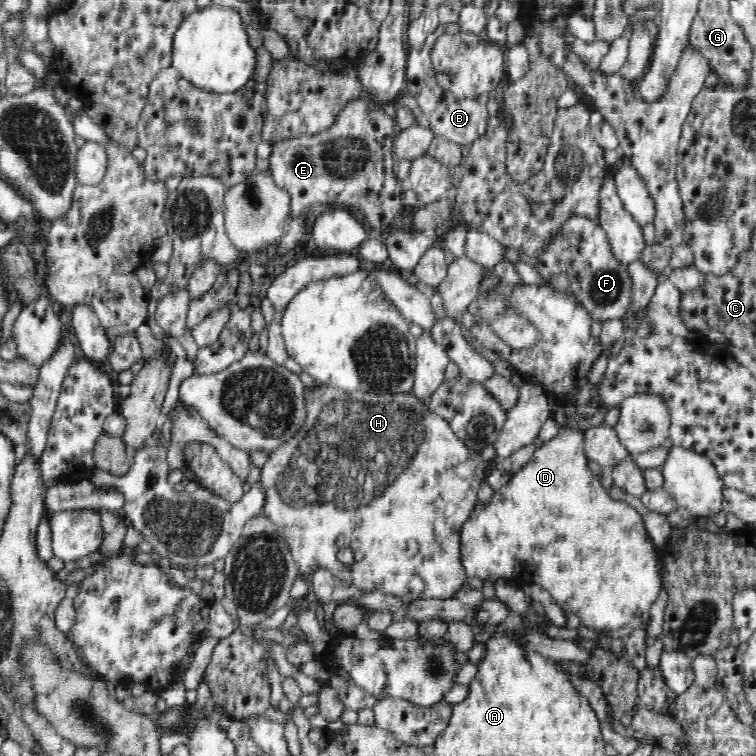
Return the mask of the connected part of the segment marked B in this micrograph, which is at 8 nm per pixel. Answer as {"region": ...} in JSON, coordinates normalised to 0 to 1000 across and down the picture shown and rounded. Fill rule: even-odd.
{"region":[[[579,34],[574,42],[563,48],[558,61],[542,63],[540,82],[534,90],[537,97],[536,120],[541,127],[550,131],[558,146],[563,164],[571,171],[571,175],[582,181],[606,189],[610,194],[616,196],[624,188],[631,187],[643,173],[647,161],[646,146],[643,139],[632,136],[630,131],[606,124],[602,118],[587,118],[579,112],[578,95],[571,89],[569,81],[569,66],[574,53],[585,45],[590,37]]]}

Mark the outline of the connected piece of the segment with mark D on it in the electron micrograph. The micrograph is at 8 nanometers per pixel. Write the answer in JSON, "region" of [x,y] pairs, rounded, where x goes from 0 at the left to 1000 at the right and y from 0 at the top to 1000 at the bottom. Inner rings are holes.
{"region":[[[741,563],[738,574],[728,585],[720,586],[706,598],[693,618],[676,628],[675,635],[643,667],[630,664],[622,683],[612,690],[608,701],[608,735],[616,765],[661,767],[661,765],[685,765],[689,772],[714,772],[730,788],[745,807],[754,807],[767,817],[770,827],[790,836],[795,833],[820,833],[831,823],[839,824],[872,788],[876,775],[876,758],[870,751],[870,726],[862,717],[853,697],[851,683],[831,664],[827,657],[810,660],[806,648],[796,644],[794,635],[778,620],[779,608],[774,603],[771,570],[762,565]]]}

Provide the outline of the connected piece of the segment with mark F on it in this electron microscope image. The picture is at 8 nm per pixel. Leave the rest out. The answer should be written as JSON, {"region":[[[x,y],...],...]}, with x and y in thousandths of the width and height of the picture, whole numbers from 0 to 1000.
{"region":[[[754,286],[738,304],[729,307],[728,315],[717,323],[717,331],[709,332],[704,340],[712,341],[709,356],[724,376],[757,390],[779,413],[783,423],[823,423],[828,417],[828,411],[833,406],[833,364],[831,364],[828,349],[813,343],[807,333],[807,321],[803,319],[802,308],[790,291],[774,286]]]}

